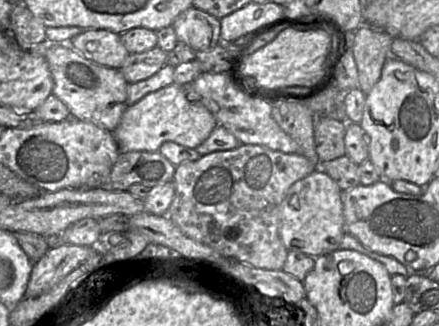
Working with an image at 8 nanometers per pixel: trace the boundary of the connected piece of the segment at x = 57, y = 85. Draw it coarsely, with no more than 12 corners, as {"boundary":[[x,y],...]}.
{"boundary":[[69,44],[39,48],[71,117],[113,132],[128,107],[119,69]]}

